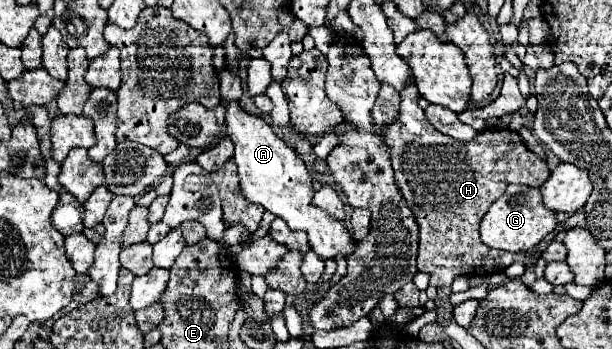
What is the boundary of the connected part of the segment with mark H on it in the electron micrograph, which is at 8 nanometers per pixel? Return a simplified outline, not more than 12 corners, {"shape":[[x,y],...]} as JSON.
{"shape":[[411,84],[383,128],[419,224],[431,286],[489,276],[525,252],[485,246],[479,222],[547,162],[511,128],[469,142],[427,122]]}

